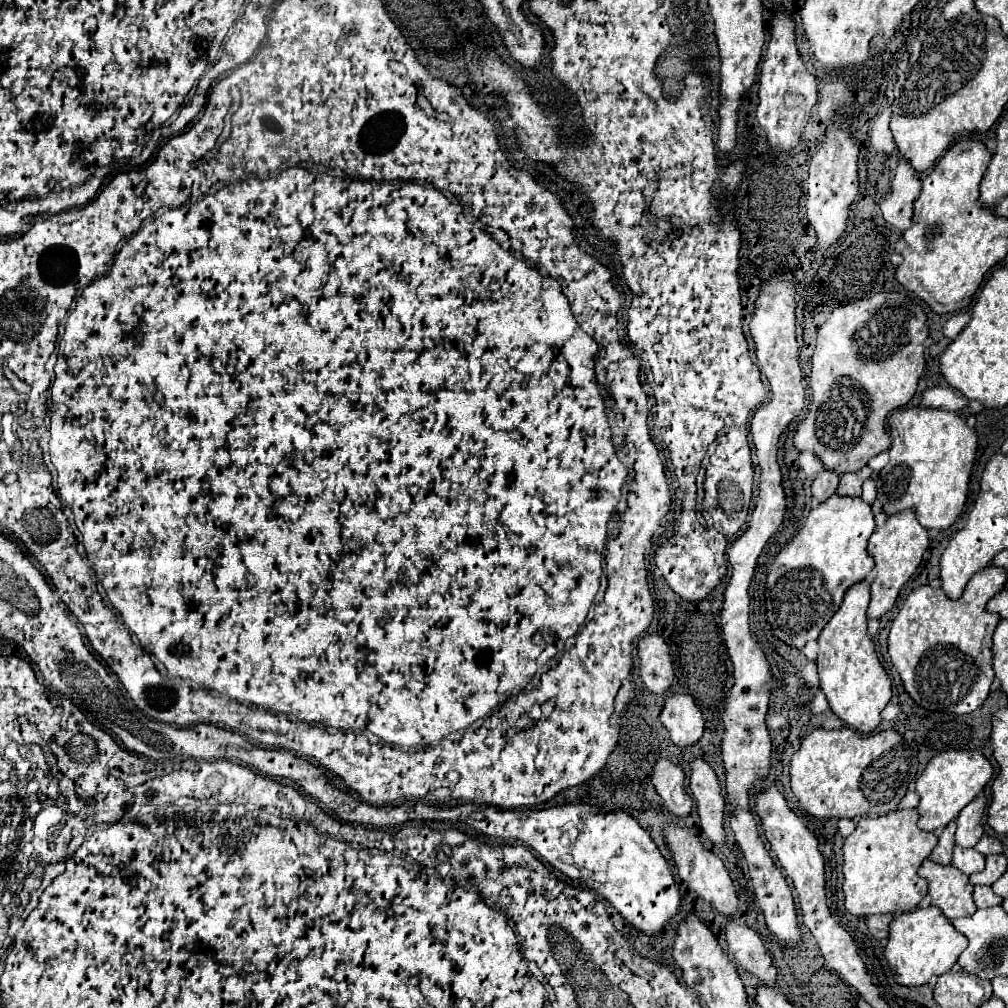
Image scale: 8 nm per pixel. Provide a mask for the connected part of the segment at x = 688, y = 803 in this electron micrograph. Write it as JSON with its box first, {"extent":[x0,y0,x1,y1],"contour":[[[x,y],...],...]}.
{"extent":[653,760,693,820],"contour":[[[657,760],[653,768],[653,786],[673,816],[683,820],[691,814],[693,800],[685,790],[685,774],[679,766],[669,760]]]}

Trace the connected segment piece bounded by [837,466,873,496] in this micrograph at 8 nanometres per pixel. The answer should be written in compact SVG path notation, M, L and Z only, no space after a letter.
M863 466L861 470L857 470L853 474L843 474L841 476L841 482L839 482L837 494L843 494L843 496L859 496L861 494L863 480L867 480L871 474L873 474L873 470L869 466Z

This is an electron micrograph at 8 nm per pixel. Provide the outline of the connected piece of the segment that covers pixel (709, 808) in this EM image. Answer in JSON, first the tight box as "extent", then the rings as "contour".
{"extent":[691,760,727,844],"contour":[[[691,760],[691,794],[697,800],[697,814],[701,818],[701,830],[707,838],[717,844],[727,844],[727,832],[723,828],[725,800],[721,796],[721,786],[713,768],[703,760]]]}

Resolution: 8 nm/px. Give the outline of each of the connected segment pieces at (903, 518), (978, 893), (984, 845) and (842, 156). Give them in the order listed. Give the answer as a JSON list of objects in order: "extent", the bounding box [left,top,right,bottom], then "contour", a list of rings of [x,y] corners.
[{"extent":[867,508,929,618],"contour":[[[913,508],[901,510],[893,516],[889,516],[883,526],[875,528],[875,532],[869,540],[869,554],[875,558],[875,570],[877,570],[875,580],[871,584],[871,604],[867,610],[869,618],[883,616],[887,610],[891,610],[891,606],[895,604],[895,600],[899,596],[899,590],[921,564],[921,558],[927,548],[929,548],[929,532],[927,532],[927,528],[923,528],[919,524]]]},{"extent":[973,886,1003,908],"contour":[[[975,886],[973,890],[973,900],[977,904],[977,908],[989,908],[989,906],[997,906],[1003,902],[1001,896],[993,894],[991,886]]]},{"extent":[975,834,1003,856],"contour":[[[985,834],[985,836],[977,842],[975,848],[977,848],[981,854],[985,854],[985,856],[989,856],[989,854],[1001,854],[1001,852],[1003,852],[1001,840],[995,838],[995,836],[989,836],[989,834]]]},{"extent":[807,124,859,250],"contour":[[[835,124],[827,138],[821,142],[819,152],[809,164],[807,178],[807,218],[817,232],[817,244],[821,250],[831,248],[845,232],[849,222],[849,208],[859,192],[859,174],[857,174],[857,144],[849,138],[847,124]]]}]

